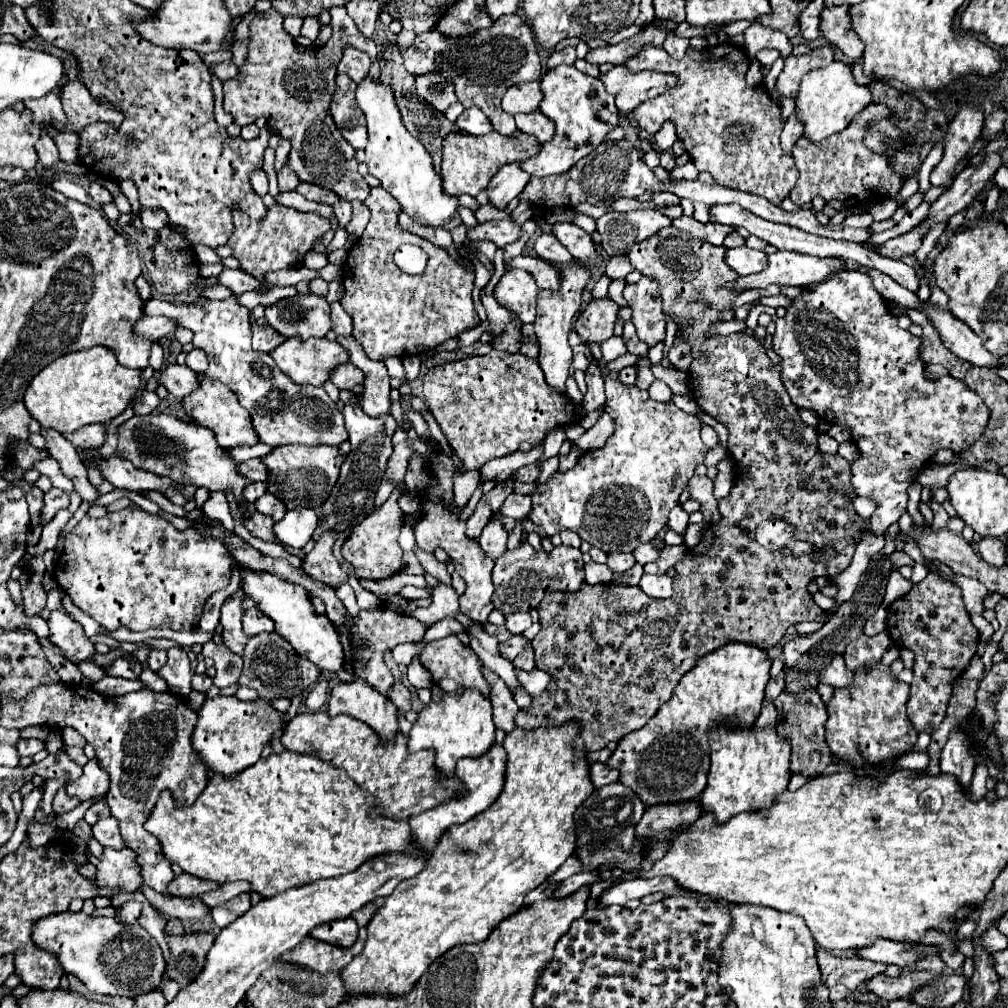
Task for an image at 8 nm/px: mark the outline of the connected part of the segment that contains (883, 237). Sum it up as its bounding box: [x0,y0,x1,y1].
[870,201,930,244]

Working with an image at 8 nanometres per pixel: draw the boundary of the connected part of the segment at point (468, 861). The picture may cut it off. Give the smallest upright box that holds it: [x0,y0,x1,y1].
[340,720,596,996]

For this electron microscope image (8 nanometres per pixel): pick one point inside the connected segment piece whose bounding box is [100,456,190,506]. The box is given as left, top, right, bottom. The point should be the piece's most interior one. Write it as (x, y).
(123, 475)

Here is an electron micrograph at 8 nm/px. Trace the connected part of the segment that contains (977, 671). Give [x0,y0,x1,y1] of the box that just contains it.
[962,658,986,680]

